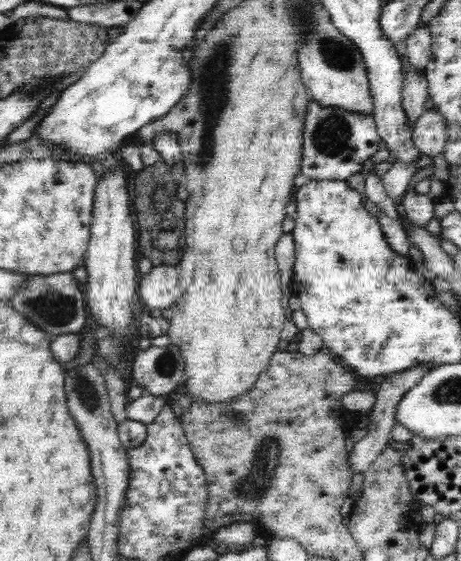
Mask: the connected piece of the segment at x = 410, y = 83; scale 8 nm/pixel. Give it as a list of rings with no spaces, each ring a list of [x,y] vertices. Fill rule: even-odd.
[[[415,68],[407,73],[402,86],[401,108],[408,117],[409,129],[413,129],[421,114],[425,111],[425,101],[429,97],[426,77]]]

